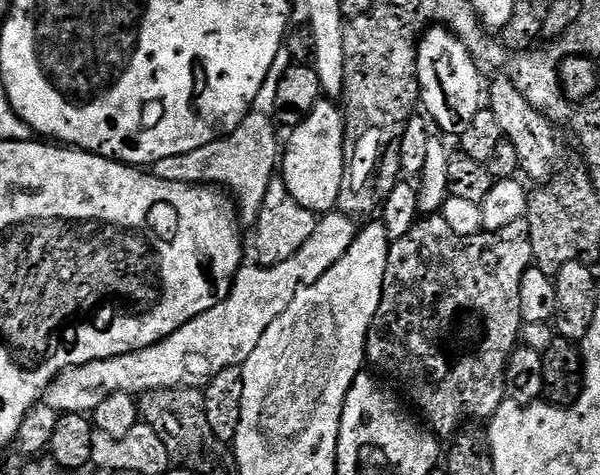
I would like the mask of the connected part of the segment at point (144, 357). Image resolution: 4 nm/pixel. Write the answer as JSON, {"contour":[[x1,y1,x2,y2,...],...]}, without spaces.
{"contour":[[330,212,318,217,315,232,311,232,311,240,307,240,307,244,303,244,303,248,299,248,299,252,295,252,295,256,291,260,283,260,283,264,274,266,242,265,241,269,237,271,237,279,233,281,233,290,227,296,227,300,223,300,219,304,215,304,215,308,195,316,195,320,183,324,183,328,171,332,171,336,159,340,154,346,148,346,139,352,127,352,123,356,95,360,91,364,72,366,70,370,64,370,45,389,44,405,47,404,51,409,57,410,58,415,84,414,89,416,92,415,95,408,99,408,99,404,103,404,103,400,107,400,107,396,116,394,140,396,147,393,148,390,162,390,176,386,201,388,213,377,218,376,223,369,244,366,247,356,251,356,251,352,255,352,255,344,259,344,259,340,263,340,263,332,267,332,267,328,271,328,271,324,275,324,275,320,279,320,279,316,283,316,283,312,287,312,287,304,291,304,291,300,295,300,297,291,301,289,302,285,315,284,315,280,319,280,319,276,323,276,323,272,327,272,327,268,334,266,345,255,347,248,351,248,359,229,358,223,353,222,356,221,350,215,340,212]]}

